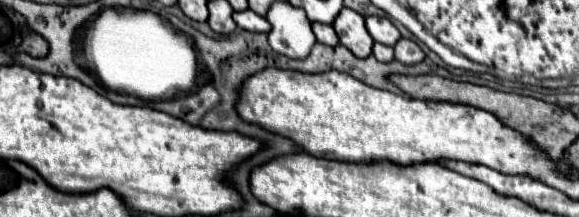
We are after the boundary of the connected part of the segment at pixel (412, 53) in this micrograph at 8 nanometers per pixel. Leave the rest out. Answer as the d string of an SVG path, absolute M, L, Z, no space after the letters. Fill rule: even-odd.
M400 38L396 42L394 52L396 52L396 60L406 66L412 66L412 64L418 64L424 60L424 52L420 50L420 46L412 40L406 40L406 38Z

